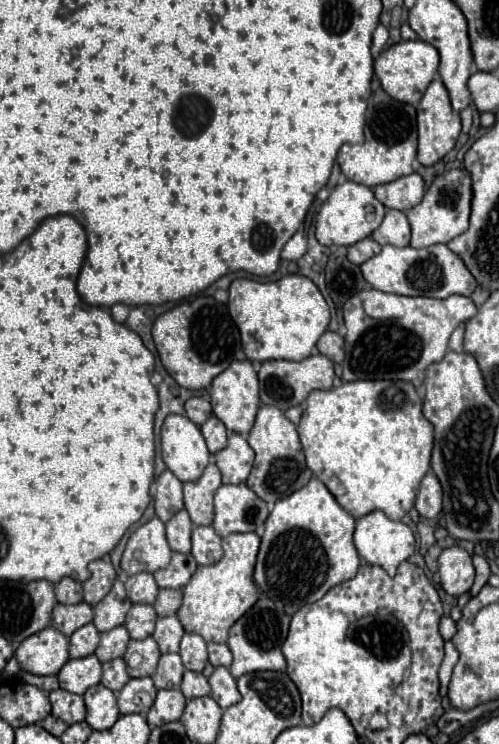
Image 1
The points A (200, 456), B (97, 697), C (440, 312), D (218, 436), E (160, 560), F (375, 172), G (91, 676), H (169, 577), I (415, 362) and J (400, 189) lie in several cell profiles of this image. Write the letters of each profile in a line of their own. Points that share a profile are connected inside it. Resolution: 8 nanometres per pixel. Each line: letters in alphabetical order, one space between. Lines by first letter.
A
B
C I
D
E
F
G
H
J

